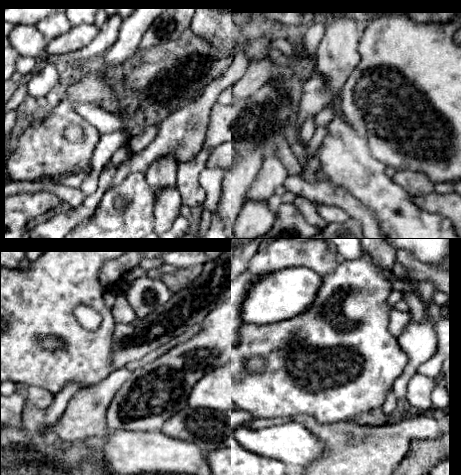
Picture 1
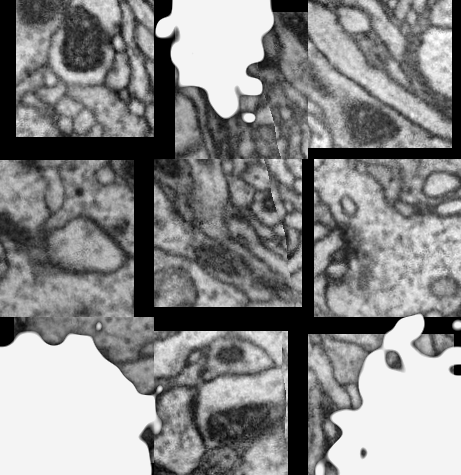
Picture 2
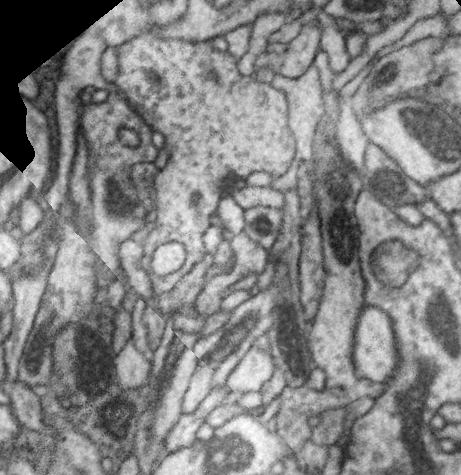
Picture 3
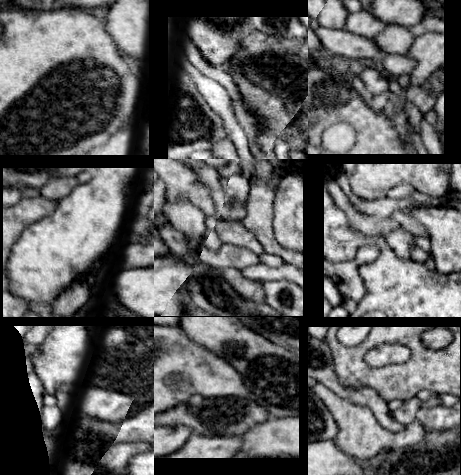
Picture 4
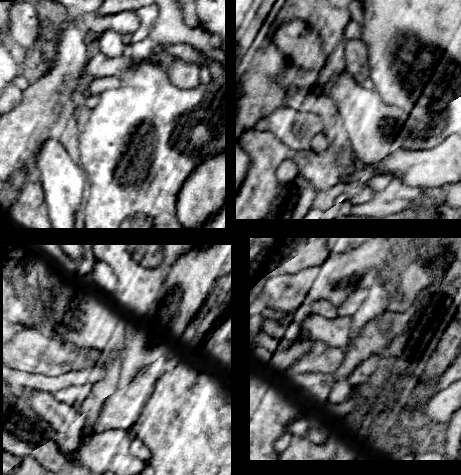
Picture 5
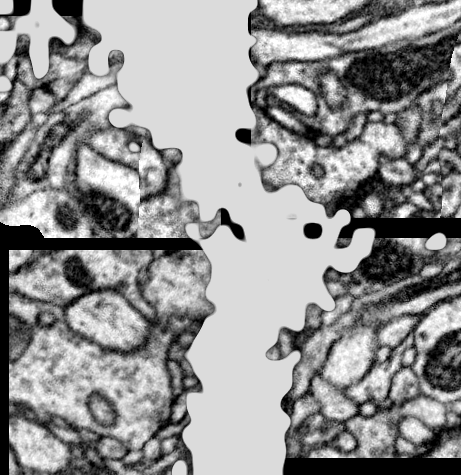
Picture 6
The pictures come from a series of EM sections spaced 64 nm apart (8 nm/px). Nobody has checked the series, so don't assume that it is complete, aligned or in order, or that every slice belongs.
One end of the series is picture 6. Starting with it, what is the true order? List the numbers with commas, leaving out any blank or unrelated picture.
6, 2, 3, 5, 1, 4

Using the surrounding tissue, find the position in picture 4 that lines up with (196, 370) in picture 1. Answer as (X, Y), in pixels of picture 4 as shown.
(234, 359)

